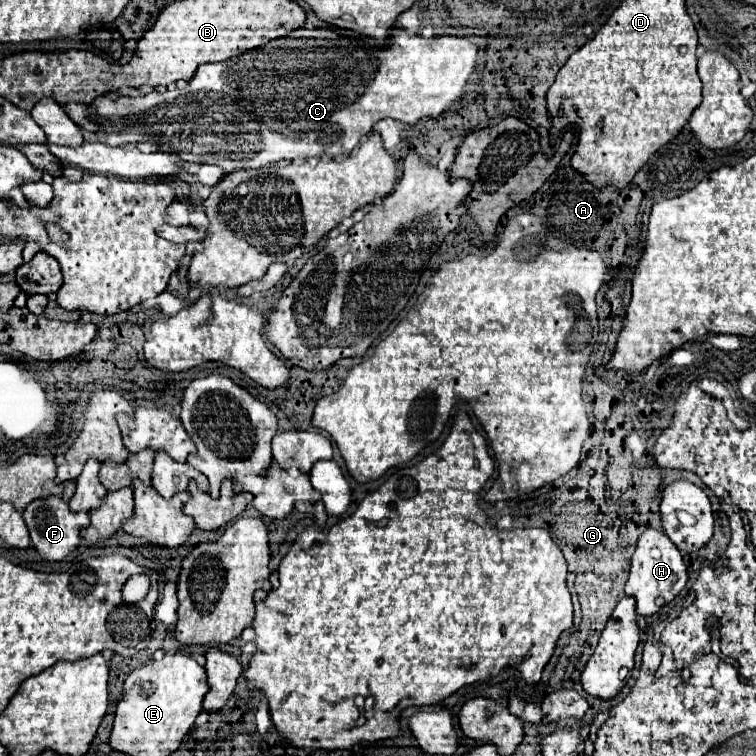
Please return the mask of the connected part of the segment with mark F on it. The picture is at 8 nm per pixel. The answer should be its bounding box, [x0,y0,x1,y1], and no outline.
[23,495,89,561]

